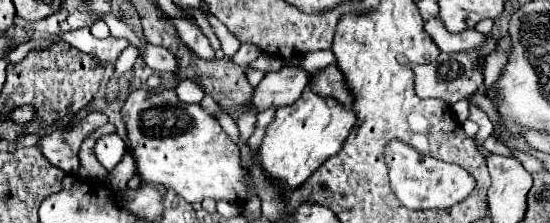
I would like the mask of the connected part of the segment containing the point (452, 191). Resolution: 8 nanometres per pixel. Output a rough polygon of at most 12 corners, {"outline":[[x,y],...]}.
{"outline":[[392,139],[384,159],[402,201],[452,207],[474,177]]}

